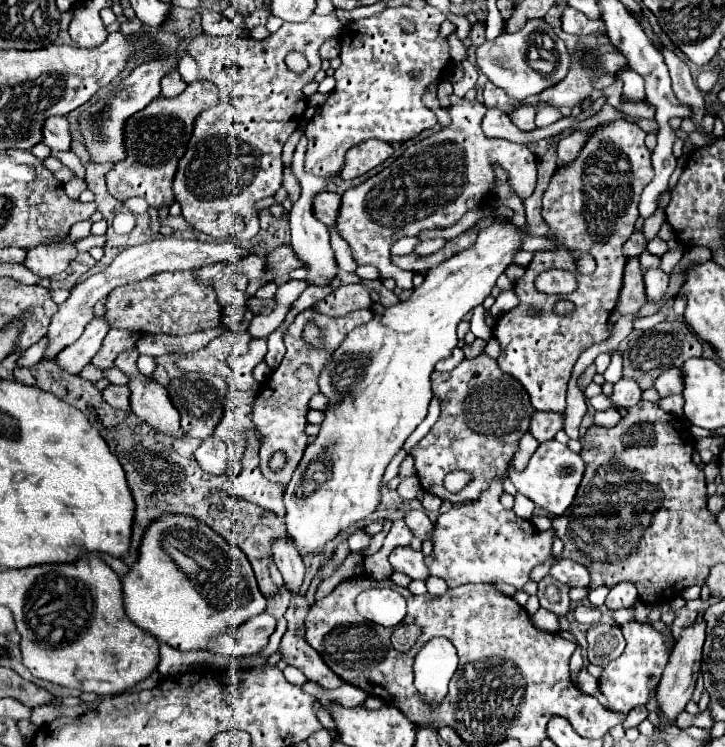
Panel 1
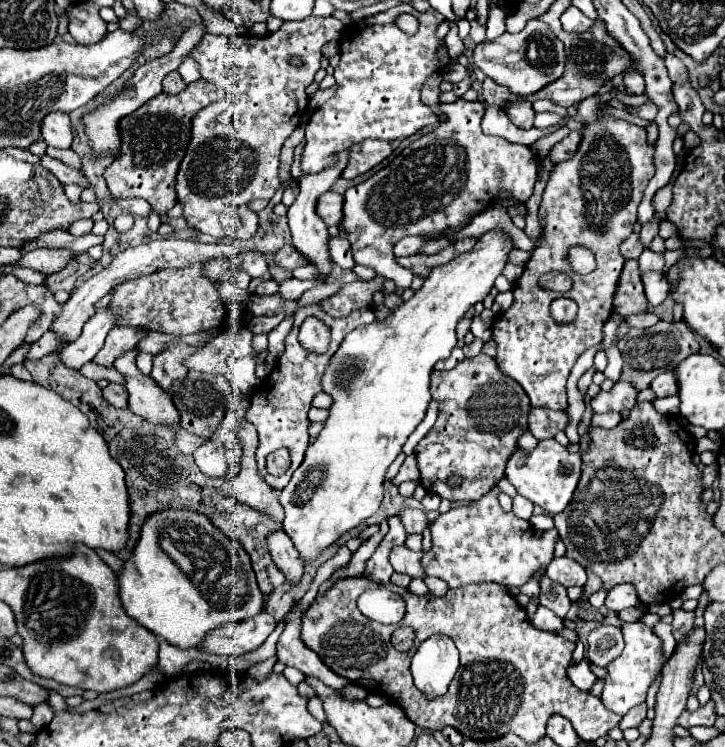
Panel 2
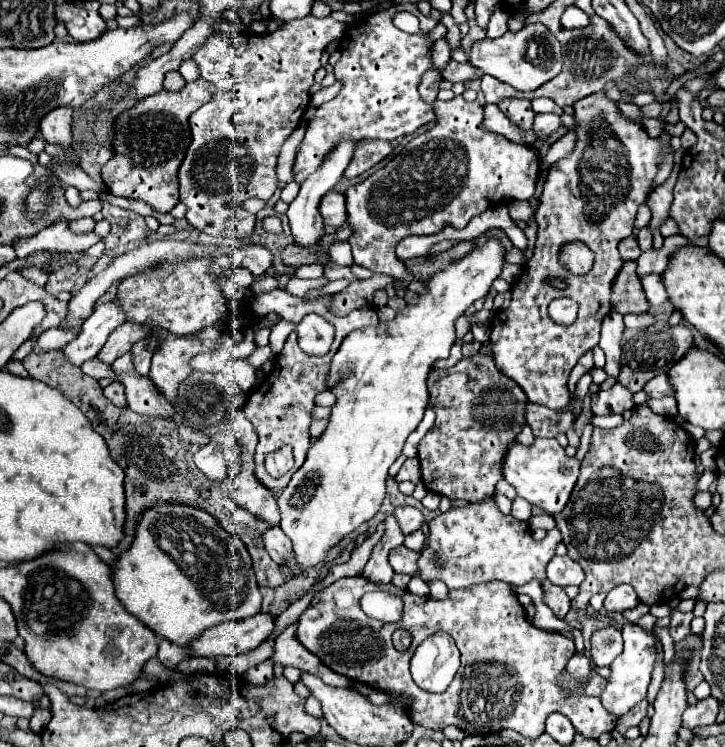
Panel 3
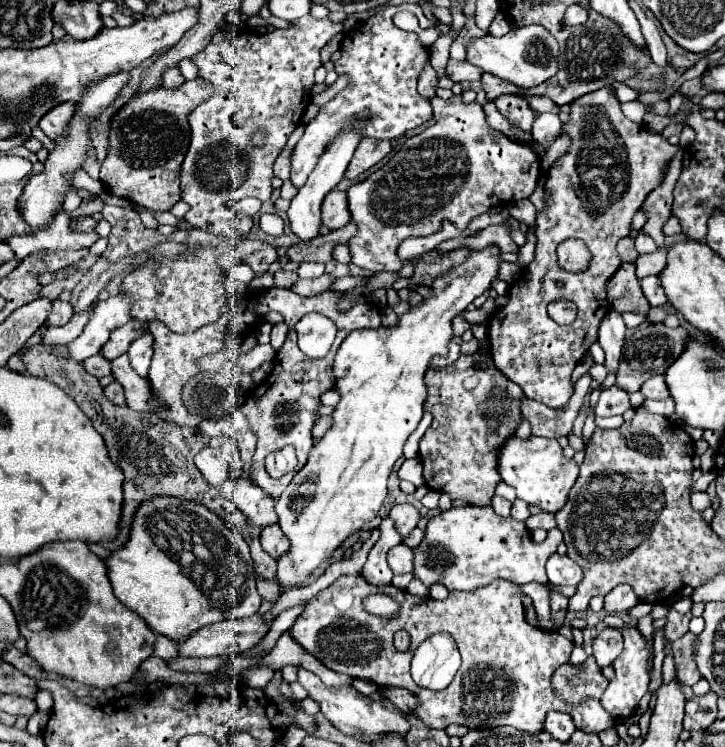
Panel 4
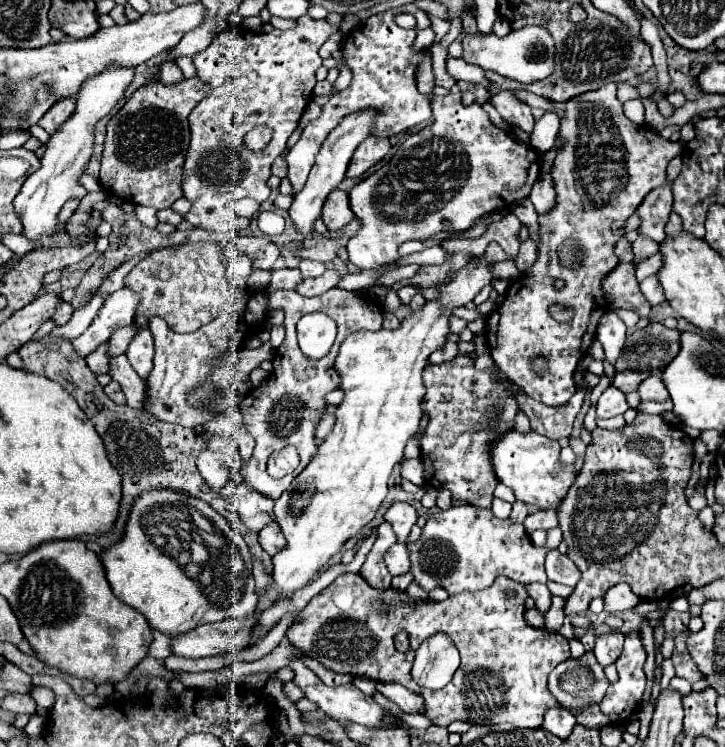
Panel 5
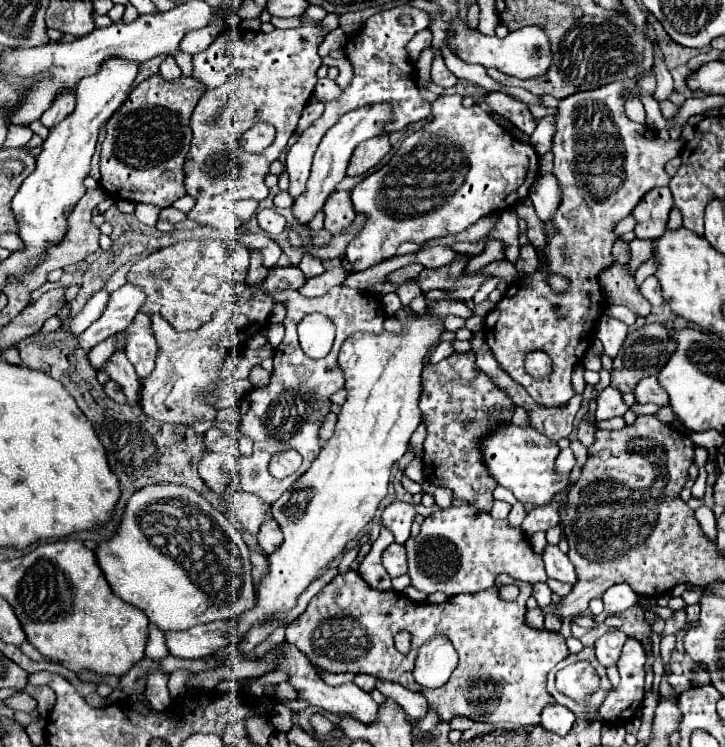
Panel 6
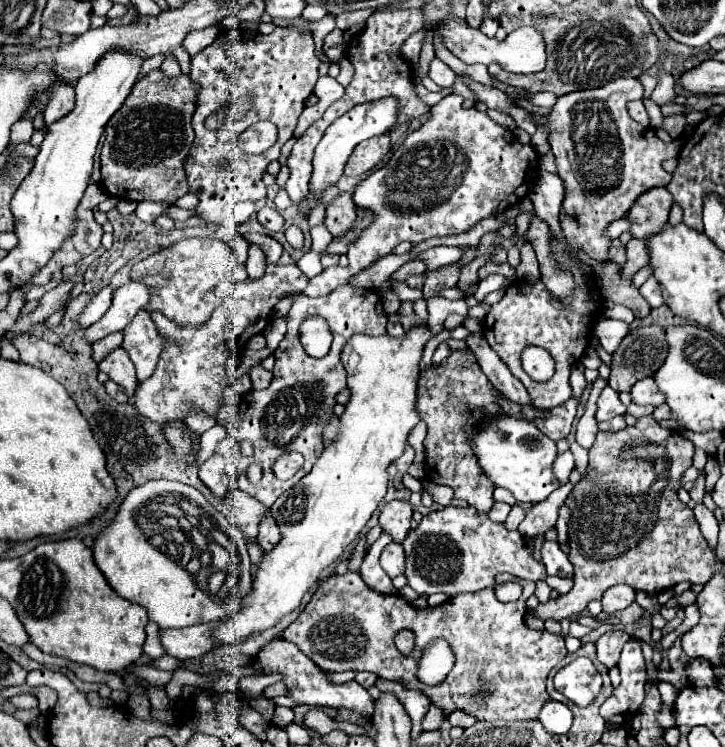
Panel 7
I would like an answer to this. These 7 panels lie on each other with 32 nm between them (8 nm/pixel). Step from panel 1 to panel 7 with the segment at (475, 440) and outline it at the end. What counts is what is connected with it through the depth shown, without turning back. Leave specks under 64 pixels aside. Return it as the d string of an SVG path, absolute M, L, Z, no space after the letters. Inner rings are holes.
M452 352L448 360L440 366L430 366L420 372L420 388L416 408L420 418L428 426L428 434L424 440L426 460L424 472L426 480L442 486L450 486L454 490L454 498L468 502L478 512L490 512L494 500L494 484L482 472L468 438L478 428L478 422L486 422L486 418L506 414L496 398L502 394L490 384L486 374L476 366L472 352Z

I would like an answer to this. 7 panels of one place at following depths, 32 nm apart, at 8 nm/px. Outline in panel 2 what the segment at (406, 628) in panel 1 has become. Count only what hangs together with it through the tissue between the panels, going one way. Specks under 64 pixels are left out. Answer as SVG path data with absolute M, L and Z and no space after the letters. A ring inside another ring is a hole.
M398 626L392 634L392 646L396 650L402 650L402 652L408 652L408 648L412 646L414 642L414 630L412 628L406 628L406 626Z

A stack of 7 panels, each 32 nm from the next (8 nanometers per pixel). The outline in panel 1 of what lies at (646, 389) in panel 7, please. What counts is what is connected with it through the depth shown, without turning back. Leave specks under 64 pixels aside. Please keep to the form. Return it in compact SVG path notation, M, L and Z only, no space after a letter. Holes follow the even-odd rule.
M670 368L666 370L654 384L660 396L670 396L670 394L682 394L684 390L684 380L682 380L682 370L680 368Z

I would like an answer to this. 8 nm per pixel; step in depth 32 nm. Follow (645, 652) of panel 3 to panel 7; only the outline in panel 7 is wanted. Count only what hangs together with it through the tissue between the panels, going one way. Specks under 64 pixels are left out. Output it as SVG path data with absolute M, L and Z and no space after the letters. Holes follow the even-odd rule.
M636 640L624 644L622 656L618 660L618 670L622 682L618 688L612 690L612 694L600 706L600 716L610 726L630 724L644 700L646 662L642 656L642 646Z

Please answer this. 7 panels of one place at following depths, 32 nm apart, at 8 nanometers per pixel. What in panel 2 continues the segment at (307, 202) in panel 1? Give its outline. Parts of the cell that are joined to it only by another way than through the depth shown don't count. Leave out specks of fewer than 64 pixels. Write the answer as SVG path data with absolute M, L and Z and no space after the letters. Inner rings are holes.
M348 150L342 152L342 156L338 156L338 164L334 168L328 168L326 172L320 174L294 174L300 184L300 194L294 200L294 204L288 208L288 224L290 224L290 232L292 232L292 246L316 268L318 272L318 280L324 280L330 272L332 272L332 258L330 258L330 248L328 248L328 226L320 220L320 216L314 212L314 204L318 200L318 196L322 192L328 192L330 186L336 182L336 178L340 178L344 166L348 162Z

